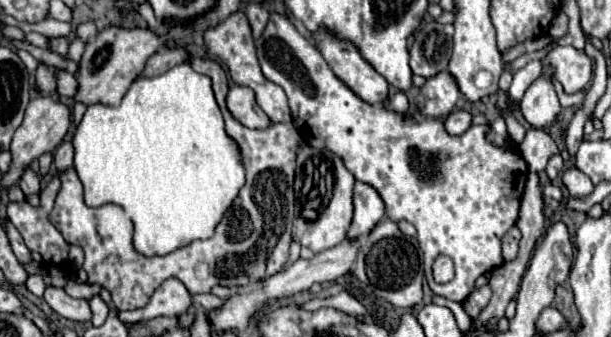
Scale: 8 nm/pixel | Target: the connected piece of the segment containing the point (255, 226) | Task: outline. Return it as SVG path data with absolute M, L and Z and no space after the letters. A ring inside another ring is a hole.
M195 58L191 62L191 68L211 78L215 100L225 118L225 130L229 138L239 146L241 162L247 174L245 186L233 200L231 208L225 212L223 220L217 224L211 238L195 240L167 256L143 256L133 248L133 224L121 210L121 206L105 204L99 208L89 208L83 202L83 186L77 178L77 172L67 170L65 174L59 174L61 192L55 200L51 222L61 232L67 244L83 248L83 268L89 276L89 284L97 284L109 290L113 306L117 310L145 308L155 288L167 278L179 278L191 294L201 294L209 292L217 284L225 288L245 284L245 268L247 276L255 282L267 276L275 276L285 268L289 258L289 246L293 242L293 174L297 138L301 138L299 132L293 124L271 124L261 130L251 130L239 124L225 106L225 94L229 90L225 70L211 58ZM233 270L235 276L231 276Z

